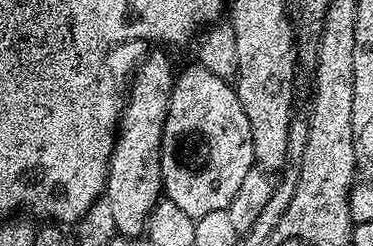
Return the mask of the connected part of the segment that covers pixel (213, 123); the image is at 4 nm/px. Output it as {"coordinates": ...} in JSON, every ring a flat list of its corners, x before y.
{"coordinates":[[192,64,175,78,173,94,169,97,169,111,163,128,161,141,161,167,163,168,163,190,168,201,179,204,187,216,195,220,209,212,228,211,235,192,243,185,249,170,254,169,253,137,247,112,239,100,236,89,226,79,207,72,200,64]]}

